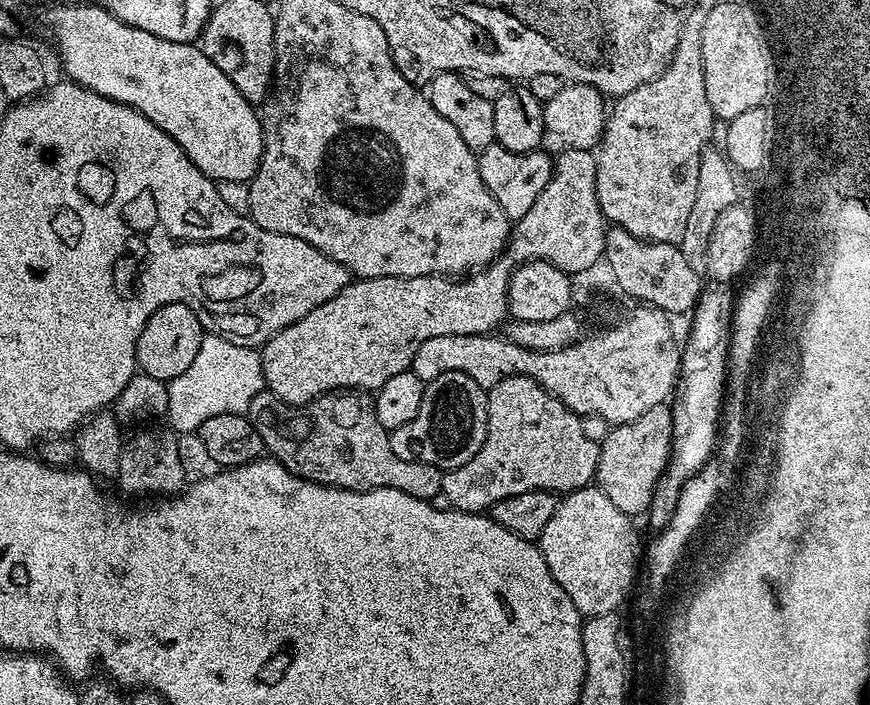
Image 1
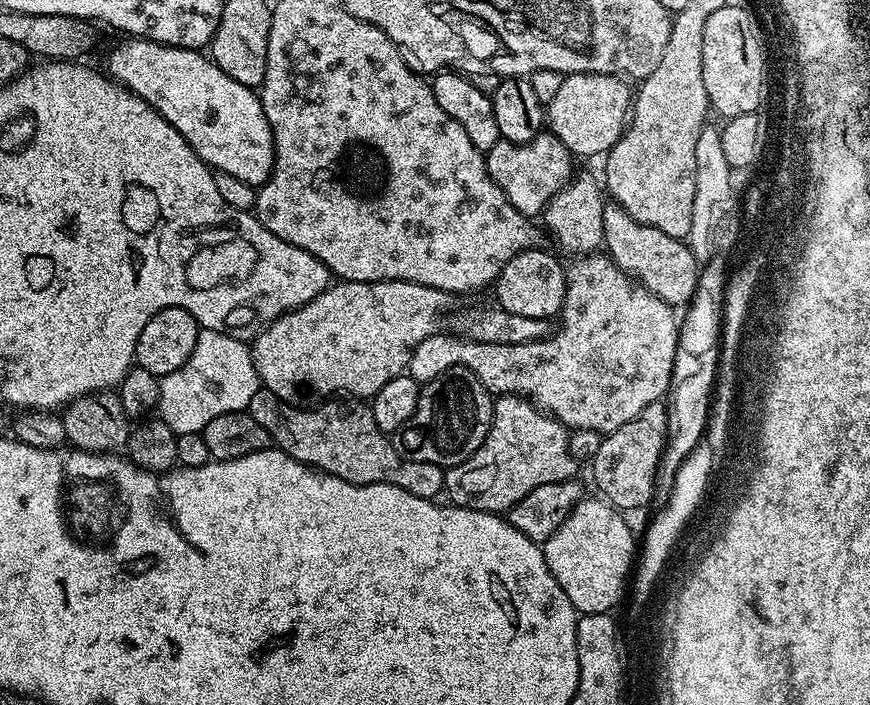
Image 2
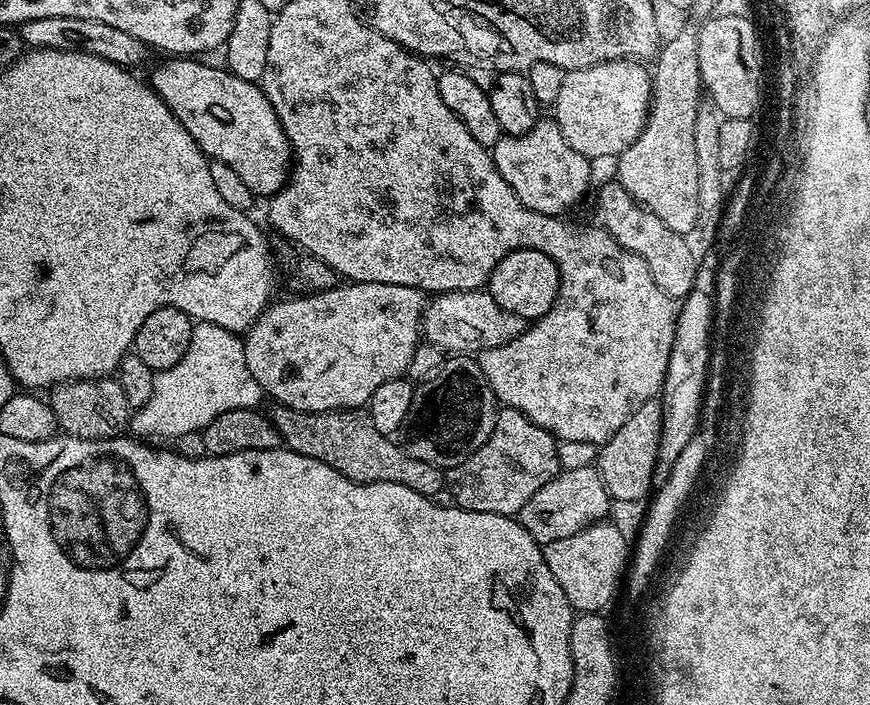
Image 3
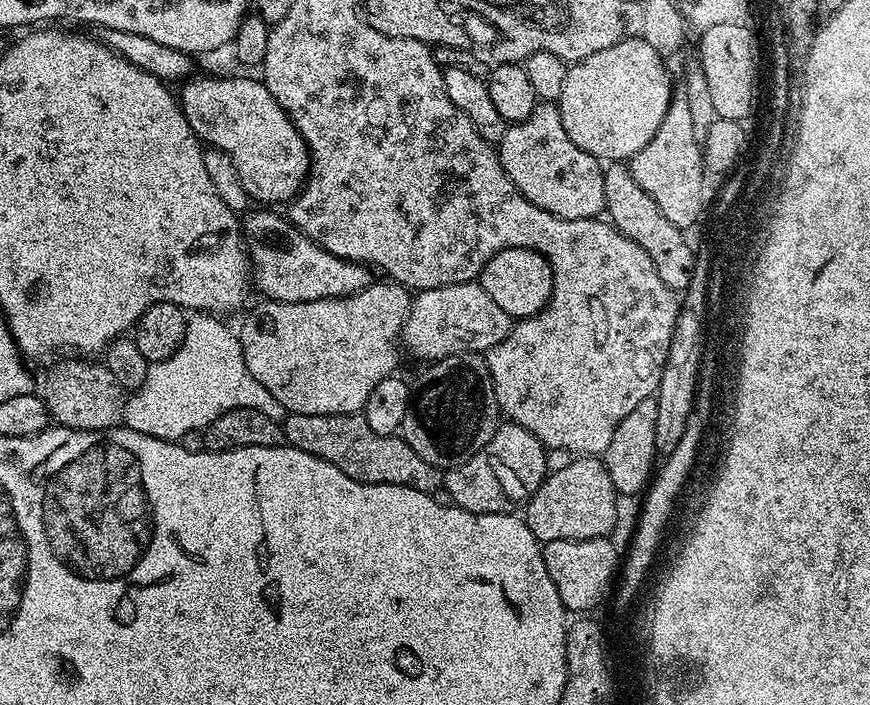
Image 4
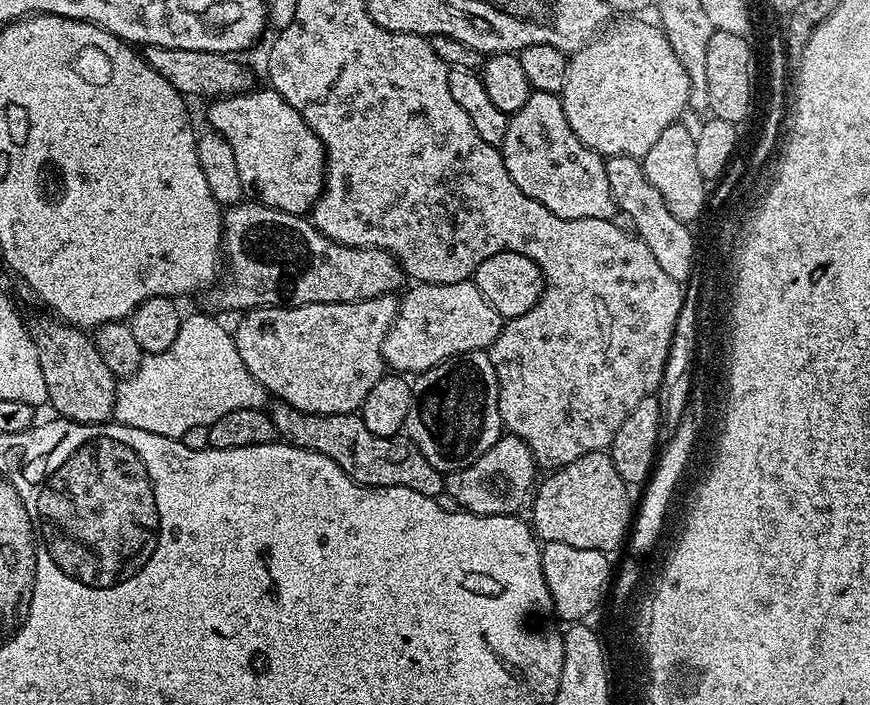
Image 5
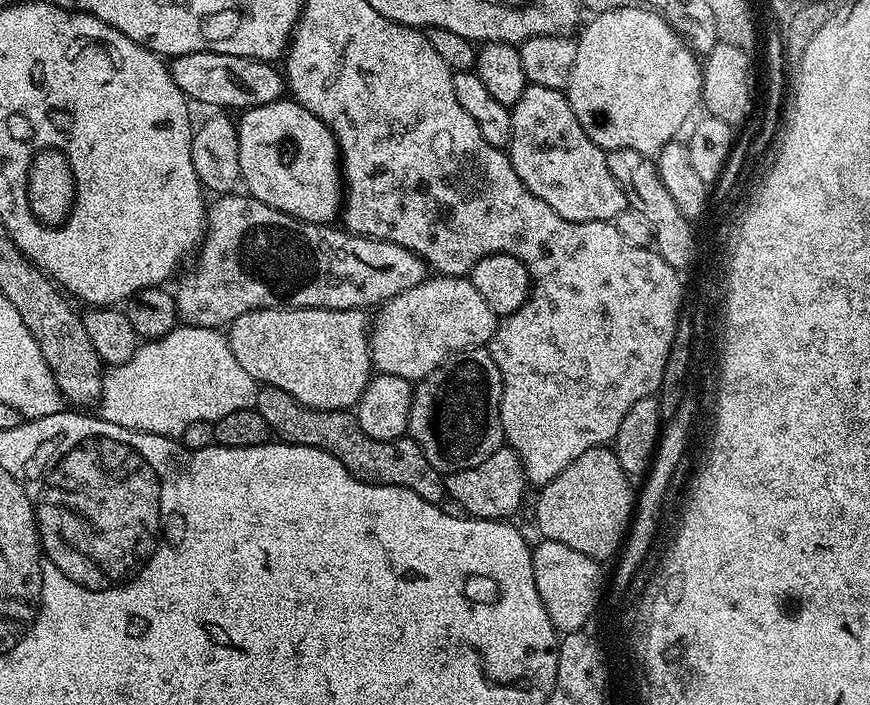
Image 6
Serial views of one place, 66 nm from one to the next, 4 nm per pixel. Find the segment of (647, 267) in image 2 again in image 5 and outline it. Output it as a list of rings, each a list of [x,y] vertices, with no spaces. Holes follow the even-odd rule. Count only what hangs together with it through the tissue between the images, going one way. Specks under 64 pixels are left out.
[[[609,156],[605,159],[606,179],[610,182],[610,194],[614,194],[614,202],[621,213],[628,215],[633,224],[635,235],[654,254],[658,266],[670,274],[670,278],[687,282],[692,276],[692,267],[696,264],[696,240],[685,221],[674,218],[670,214],[670,206],[666,206],[666,198],[654,190],[654,182],[646,178],[643,163],[634,156]]]

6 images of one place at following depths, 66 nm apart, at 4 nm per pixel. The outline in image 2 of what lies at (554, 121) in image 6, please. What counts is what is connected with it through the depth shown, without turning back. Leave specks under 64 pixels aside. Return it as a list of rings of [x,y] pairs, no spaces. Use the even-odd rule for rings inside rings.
[[[548,130],[541,131],[539,136],[525,144],[500,139],[486,154],[486,159],[488,177],[499,186],[502,194],[506,194],[510,206],[529,218],[539,217],[544,205],[551,202],[574,178],[571,150]]]

